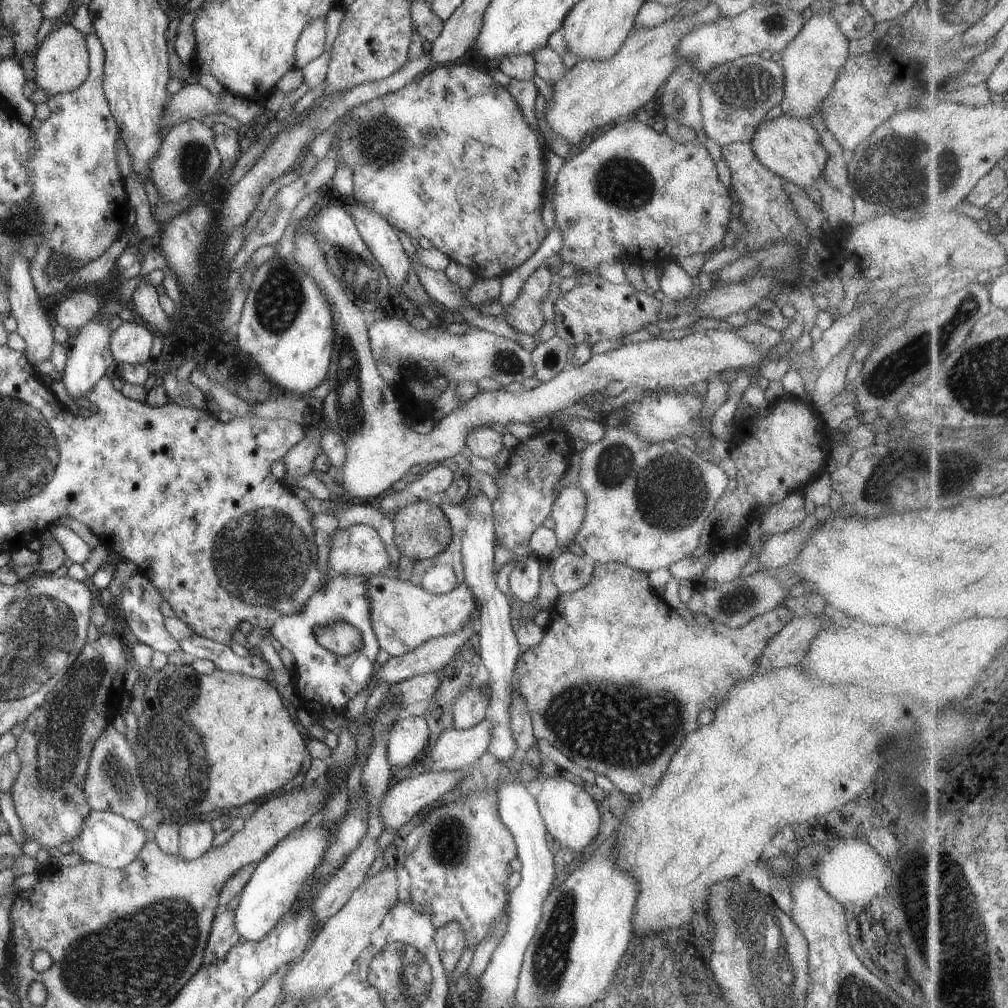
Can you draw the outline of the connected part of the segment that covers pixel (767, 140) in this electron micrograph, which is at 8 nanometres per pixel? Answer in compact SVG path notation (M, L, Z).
M783 115L771 122L762 121L749 143L754 148L756 158L781 179L804 191L817 189L816 181L823 177L828 154L822 146L818 130L809 120L798 120L793 119L792 116Z

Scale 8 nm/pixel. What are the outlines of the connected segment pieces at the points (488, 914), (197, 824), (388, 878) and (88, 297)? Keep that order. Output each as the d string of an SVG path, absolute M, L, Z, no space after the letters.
M497 792L490 796L476 793L464 798L458 797L456 802L436 808L426 816L422 838L419 838L416 848L406 858L405 867L411 876L412 900L419 906L418 910L428 916L434 930L446 924L460 924L466 944L464 950L476 950L478 944L492 932L492 928L496 928L496 920L504 916L504 906L509 897L508 877L514 872L511 864L517 856L514 835L500 816Z
M211 817L197 818L179 827L177 855L184 860L196 860L213 846L214 828Z
M384 868L376 875L367 877L352 892L348 902L320 926L303 956L288 969L288 976L284 976L282 980L284 999L290 995L290 998L296 998L299 1004L302 1000L314 1000L348 975L354 961L371 943L372 932L382 924L384 916L399 902L399 890L395 870Z
M78 288L72 296L59 304L56 310L57 324L66 329L82 328L96 316L100 308L100 297L89 290Z

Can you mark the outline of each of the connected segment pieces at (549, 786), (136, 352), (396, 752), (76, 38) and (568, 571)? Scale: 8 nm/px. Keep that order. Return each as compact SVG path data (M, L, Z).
M565 773L545 774L540 789L536 792L538 808L544 819L547 831L560 842L560 846L570 846L580 852L600 828L602 818L594 799L582 786L570 782Z
M123 322L110 337L110 348L115 358L116 364L124 363L131 365L145 364L152 357L150 356L150 348L152 348L152 340L154 340L154 332L145 324L137 322Z
M424 716L398 718L386 736L392 771L415 764L428 748L430 729Z
M71 23L56 27L37 48L35 66L35 82L40 89L48 90L48 94L57 95L80 88L89 75L89 54L84 34Z
M562 550L553 556L551 567L553 582L560 593L571 593L590 584L594 574L595 561L587 555L578 556L569 550Z

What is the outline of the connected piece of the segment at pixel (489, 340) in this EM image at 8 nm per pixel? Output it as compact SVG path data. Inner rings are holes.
M377 317L369 326L370 348L376 362L383 357L392 368L402 368L404 360L408 360L409 365L427 365L432 361L439 375L447 376L454 382L470 380L478 383L486 377L495 380L502 387L512 382L522 383L526 378L534 376L531 352L504 336L496 336L492 332L475 327L472 327L469 333L460 336L452 335L446 328L434 325L428 330L416 330L410 322L402 321L402 318Z

